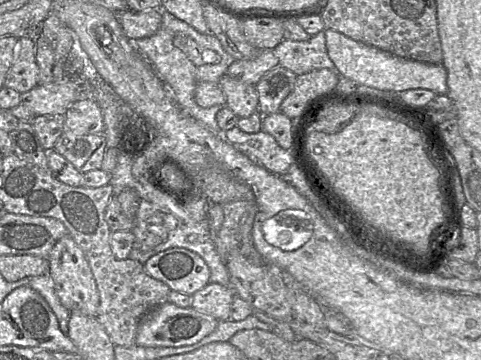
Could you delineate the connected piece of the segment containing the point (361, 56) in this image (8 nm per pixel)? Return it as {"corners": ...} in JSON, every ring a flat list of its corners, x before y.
{"corners":[[324,29,329,58,340,76,381,91,402,92,427,89,436,95,447,94,447,72,442,64,423,63,396,56,377,47,355,41,332,29]]}

